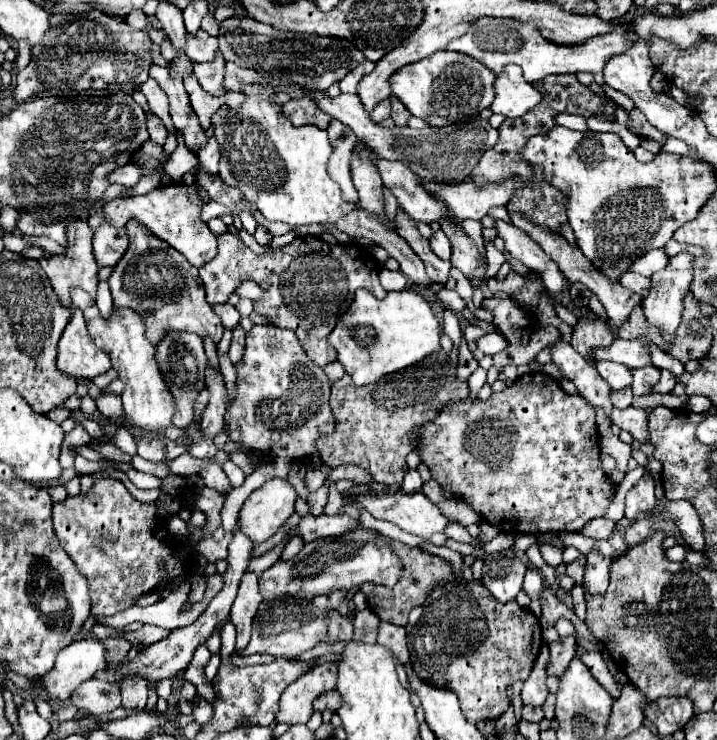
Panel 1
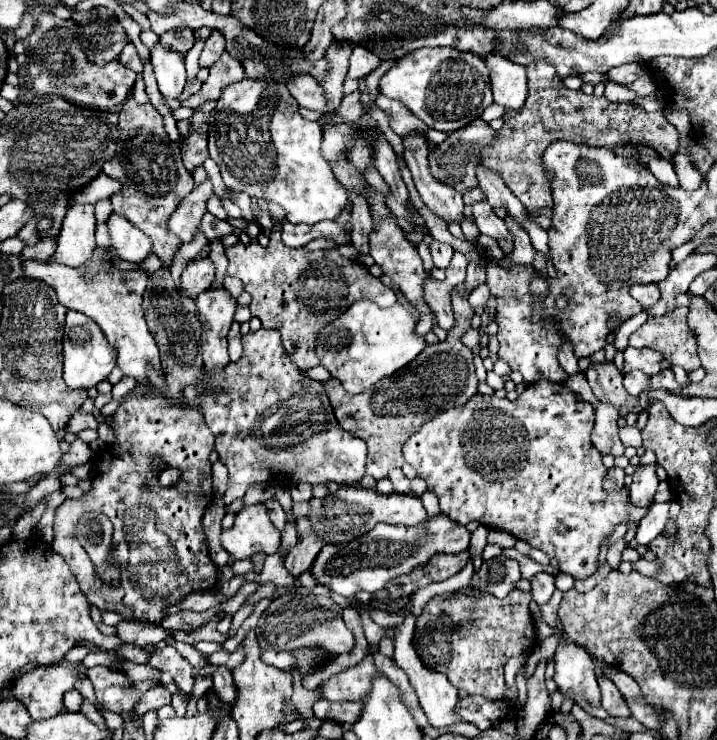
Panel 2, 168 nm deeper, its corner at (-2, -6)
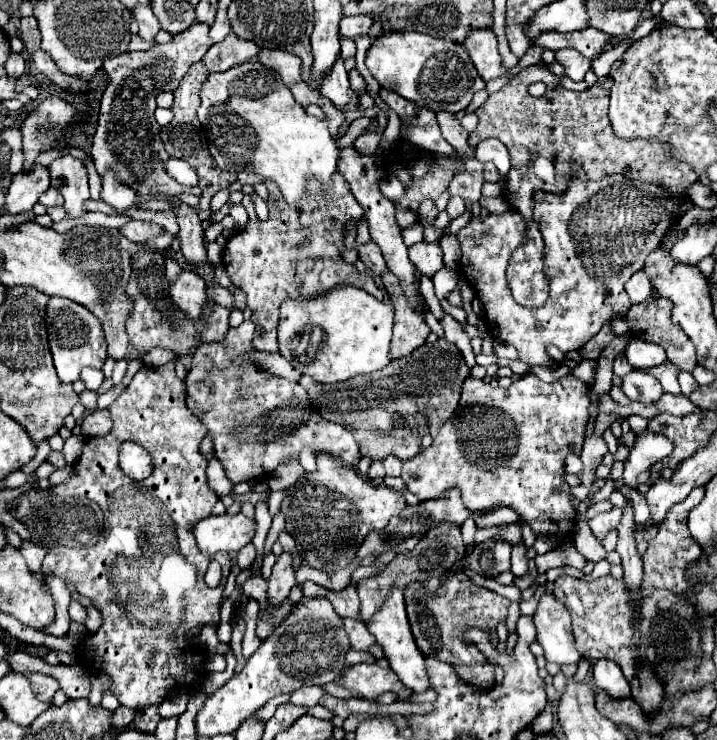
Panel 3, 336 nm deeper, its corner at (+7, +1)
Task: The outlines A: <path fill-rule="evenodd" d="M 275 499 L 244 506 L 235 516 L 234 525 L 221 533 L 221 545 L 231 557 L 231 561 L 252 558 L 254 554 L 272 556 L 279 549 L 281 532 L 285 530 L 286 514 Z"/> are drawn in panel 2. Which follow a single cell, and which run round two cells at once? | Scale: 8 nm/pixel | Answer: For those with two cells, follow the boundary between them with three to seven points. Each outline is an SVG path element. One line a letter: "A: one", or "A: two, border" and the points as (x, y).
A: two, border (265, 502), (270, 520), (280, 532)

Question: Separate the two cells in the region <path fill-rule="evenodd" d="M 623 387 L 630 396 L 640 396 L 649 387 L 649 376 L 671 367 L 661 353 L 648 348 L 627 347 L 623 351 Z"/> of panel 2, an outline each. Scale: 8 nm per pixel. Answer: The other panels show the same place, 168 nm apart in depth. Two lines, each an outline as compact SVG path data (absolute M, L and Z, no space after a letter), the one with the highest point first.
M629 346L627 350L623 351L623 360L623 374L640 370L651 376L671 367L671 363L661 353L648 348L632 348Z
M635 370L623 374L623 387L630 396L640 396L640 392L644 392L645 388L649 387L649 375L643 371Z

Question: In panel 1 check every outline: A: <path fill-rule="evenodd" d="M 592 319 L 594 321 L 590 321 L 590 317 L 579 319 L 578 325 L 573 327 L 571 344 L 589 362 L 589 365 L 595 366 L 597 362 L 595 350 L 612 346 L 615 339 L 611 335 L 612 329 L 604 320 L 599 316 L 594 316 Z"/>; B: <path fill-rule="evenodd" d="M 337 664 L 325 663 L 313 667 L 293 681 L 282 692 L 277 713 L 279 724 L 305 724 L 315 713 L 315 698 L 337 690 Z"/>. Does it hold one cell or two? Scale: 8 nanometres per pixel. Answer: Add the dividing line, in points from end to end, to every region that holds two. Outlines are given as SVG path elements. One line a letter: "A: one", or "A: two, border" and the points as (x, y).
A: one
B: one

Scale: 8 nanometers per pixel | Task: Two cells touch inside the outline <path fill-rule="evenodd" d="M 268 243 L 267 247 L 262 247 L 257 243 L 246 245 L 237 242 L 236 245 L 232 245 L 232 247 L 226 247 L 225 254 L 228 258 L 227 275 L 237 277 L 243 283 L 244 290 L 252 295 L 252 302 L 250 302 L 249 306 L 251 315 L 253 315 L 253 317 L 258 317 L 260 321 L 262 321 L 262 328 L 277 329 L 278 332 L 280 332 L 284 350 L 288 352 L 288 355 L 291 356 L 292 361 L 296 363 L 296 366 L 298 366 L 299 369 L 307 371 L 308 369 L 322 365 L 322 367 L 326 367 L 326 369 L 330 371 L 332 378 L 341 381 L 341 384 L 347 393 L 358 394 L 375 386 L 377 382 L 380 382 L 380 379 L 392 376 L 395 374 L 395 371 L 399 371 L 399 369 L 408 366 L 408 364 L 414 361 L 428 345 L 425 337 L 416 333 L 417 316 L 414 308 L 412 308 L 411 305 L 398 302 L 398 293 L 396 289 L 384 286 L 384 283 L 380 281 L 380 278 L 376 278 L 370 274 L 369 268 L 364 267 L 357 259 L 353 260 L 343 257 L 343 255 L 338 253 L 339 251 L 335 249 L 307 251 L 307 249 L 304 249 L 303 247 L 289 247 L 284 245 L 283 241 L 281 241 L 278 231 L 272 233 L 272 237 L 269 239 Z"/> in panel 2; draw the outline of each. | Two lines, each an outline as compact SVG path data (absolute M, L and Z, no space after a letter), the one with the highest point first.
M278 231L272 233L267 247L251 243L249 245L237 242L232 247L226 247L228 258L227 275L237 277L244 285L244 290L252 295L250 311L253 317L262 321L262 328L277 329L281 334L284 350L291 356L299 369L307 371L320 365L320 357L316 352L318 334L333 323L340 314L352 306L355 301L369 300L381 308L388 308L398 302L396 289L384 286L380 278L369 273L369 268L356 260L343 257L337 250L307 251L303 247L293 248L284 245Z
M369 300L355 301L349 309L318 334L316 352L321 359L320 365L330 371L332 378L341 381L347 393L363 393L380 382L380 379L392 376L395 371L408 366L424 351L428 343L423 335L416 333L416 324L416 311L411 305L396 302L388 308L381 308Z

